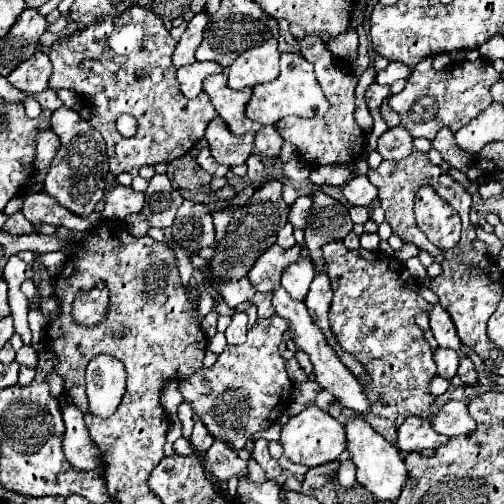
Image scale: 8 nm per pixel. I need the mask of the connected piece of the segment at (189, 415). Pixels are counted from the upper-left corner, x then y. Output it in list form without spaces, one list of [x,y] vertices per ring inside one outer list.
[[[183,401],[185,409],[179,409],[179,419],[181,419],[181,425],[183,425],[183,439],[189,439],[191,437],[191,429],[193,429],[193,411],[191,407]]]

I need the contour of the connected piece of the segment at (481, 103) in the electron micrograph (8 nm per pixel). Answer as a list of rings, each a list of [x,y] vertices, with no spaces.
[[[427,57],[415,65],[405,89],[389,97],[389,105],[395,113],[399,113],[401,127],[405,127],[413,137],[427,137],[433,141],[441,127],[449,127],[455,133],[481,111],[485,111],[493,103],[489,87],[499,79],[501,75],[485,59],[461,61],[435,71],[431,67],[431,57]]]

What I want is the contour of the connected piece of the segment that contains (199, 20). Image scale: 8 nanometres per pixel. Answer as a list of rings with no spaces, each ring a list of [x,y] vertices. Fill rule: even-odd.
[[[197,13],[189,23],[187,29],[183,33],[183,37],[177,43],[177,49],[173,53],[173,65],[175,67],[183,67],[183,65],[191,65],[195,63],[195,51],[203,39],[203,29],[207,25],[207,13]]]

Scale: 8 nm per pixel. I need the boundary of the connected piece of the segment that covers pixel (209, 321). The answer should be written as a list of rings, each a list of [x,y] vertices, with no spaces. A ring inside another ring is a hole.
[[[213,307],[205,317],[203,317],[203,321],[201,321],[201,329],[203,329],[203,333],[211,339],[213,335],[215,335],[215,325],[217,325],[217,317],[219,317],[219,313],[217,313],[217,307]]]

